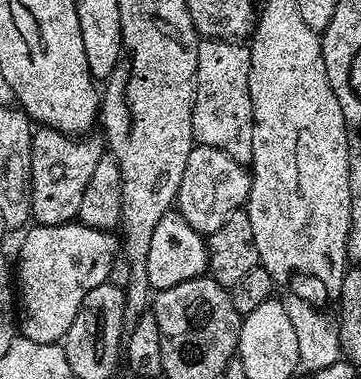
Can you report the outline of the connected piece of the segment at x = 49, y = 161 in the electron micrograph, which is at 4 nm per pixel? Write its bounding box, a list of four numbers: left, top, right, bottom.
[31,126,107,227]

